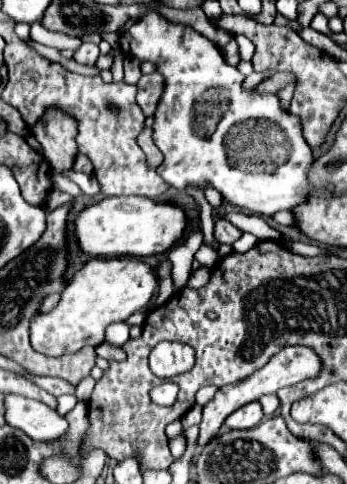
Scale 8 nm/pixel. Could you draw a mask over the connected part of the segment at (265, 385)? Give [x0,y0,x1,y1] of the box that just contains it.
[199,345,321,449]

